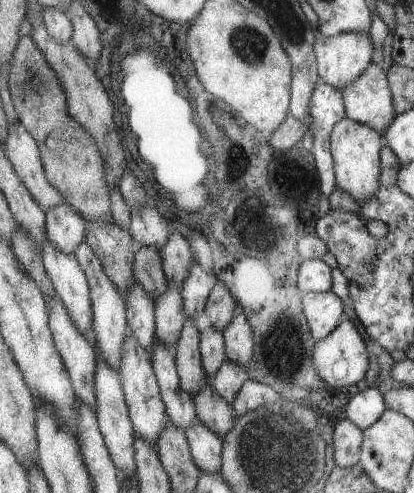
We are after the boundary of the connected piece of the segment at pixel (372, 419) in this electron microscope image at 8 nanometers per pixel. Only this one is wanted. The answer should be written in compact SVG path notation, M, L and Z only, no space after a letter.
M371 387L359 391L345 406L346 418L361 430L367 430L383 416L387 408L385 394L381 387Z

